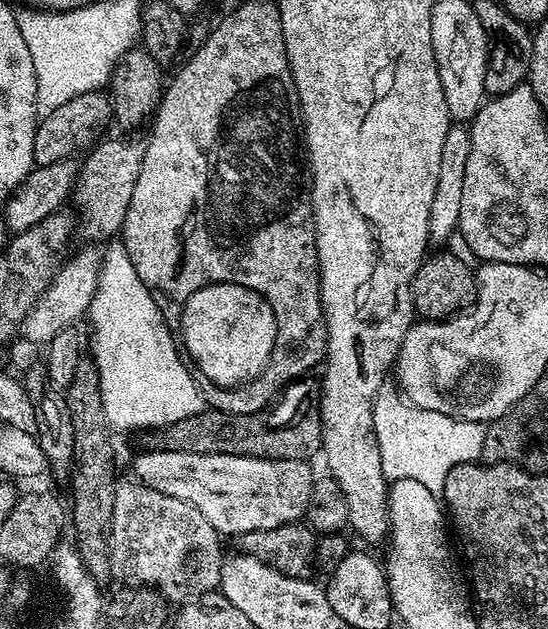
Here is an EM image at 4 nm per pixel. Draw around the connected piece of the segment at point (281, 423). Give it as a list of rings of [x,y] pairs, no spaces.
[[[291,382],[286,385],[284,391],[277,397],[276,402],[262,409],[256,414],[240,414],[229,416],[227,412],[215,412],[203,410],[184,418],[175,424],[169,424],[167,428],[157,433],[157,442],[168,451],[192,451],[196,454],[230,454],[251,456],[261,460],[300,460],[309,461],[309,456],[317,457],[322,446],[322,420],[304,420],[304,414],[318,410],[319,393],[306,382]]]

